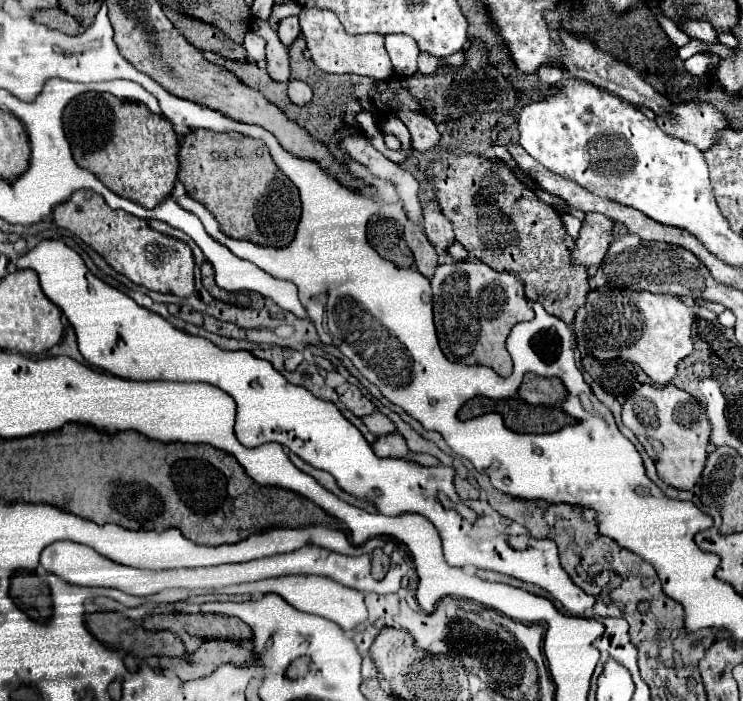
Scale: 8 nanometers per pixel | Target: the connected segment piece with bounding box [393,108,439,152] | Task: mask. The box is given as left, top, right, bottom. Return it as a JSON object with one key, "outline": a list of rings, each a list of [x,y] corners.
{"outline":[[[395,110],[393,112],[407,128],[411,134],[411,148],[417,152],[427,152],[439,142],[439,132],[435,122],[421,114],[421,112],[411,112],[411,110]]]}

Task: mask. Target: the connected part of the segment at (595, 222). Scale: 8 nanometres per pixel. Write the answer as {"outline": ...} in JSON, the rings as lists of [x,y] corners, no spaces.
{"outline":[[[597,212],[587,214],[587,218],[579,230],[579,236],[575,240],[575,248],[571,252],[571,262],[575,262],[575,266],[585,266],[585,268],[599,264],[613,240],[611,226],[613,226],[613,222],[607,216],[597,214]]]}

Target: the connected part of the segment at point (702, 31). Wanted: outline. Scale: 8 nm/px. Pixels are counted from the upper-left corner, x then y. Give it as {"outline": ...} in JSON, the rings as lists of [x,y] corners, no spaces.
{"outline":[[[685,20],[679,28],[681,28],[687,36],[691,36],[691,38],[699,38],[699,40],[711,42],[711,44],[717,42],[715,30],[713,30],[713,26],[709,26],[709,22],[693,22],[693,20]]]}

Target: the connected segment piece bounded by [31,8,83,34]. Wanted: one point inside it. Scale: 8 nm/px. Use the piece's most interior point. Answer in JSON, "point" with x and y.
{"point":[54,18]}

